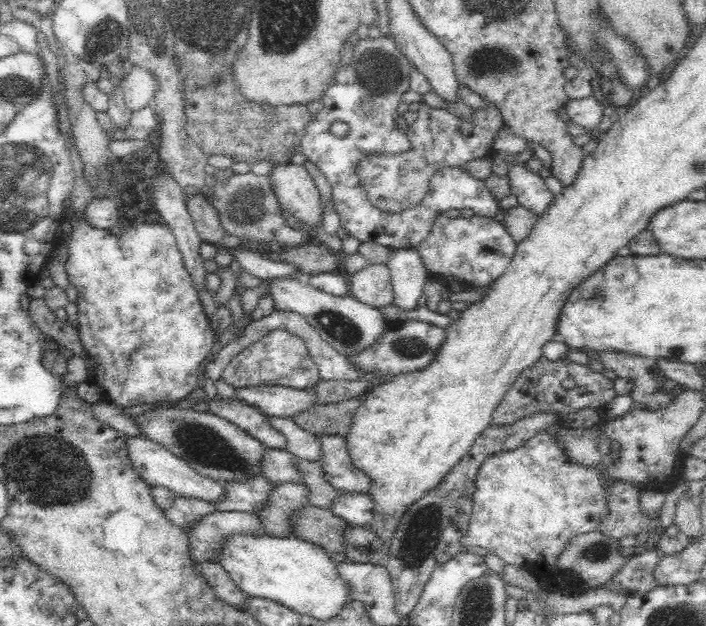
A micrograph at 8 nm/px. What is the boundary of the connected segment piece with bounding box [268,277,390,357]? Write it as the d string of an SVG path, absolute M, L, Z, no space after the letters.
M281 277L271 280L268 293L273 298L276 310L297 312L304 316L334 350L348 357L377 345L376 341L382 338L384 331L390 326L390 320L383 316L381 309L364 304L353 295L332 296L301 283L299 279Z

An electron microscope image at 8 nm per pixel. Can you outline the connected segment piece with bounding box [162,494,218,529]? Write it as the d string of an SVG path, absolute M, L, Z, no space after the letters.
M174 494L172 502L168 508L164 508L162 513L166 515L166 518L174 523L176 526L182 528L190 528L200 516L204 514L210 514L218 510L216 503L202 500L201 498L184 498Z

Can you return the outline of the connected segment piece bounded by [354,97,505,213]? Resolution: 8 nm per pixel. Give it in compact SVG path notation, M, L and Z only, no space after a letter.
M483 97L482 106L471 109L472 116L455 116L446 109L432 108L420 100L418 117L405 130L411 149L401 153L366 152L354 170L369 204L390 213L407 210L424 201L424 192L433 171L442 166L463 167L469 160L490 154L495 134L505 125L502 111Z

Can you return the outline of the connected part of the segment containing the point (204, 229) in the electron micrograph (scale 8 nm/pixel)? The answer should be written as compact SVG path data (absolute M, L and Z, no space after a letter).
M187 194L186 207L190 217L194 221L195 229L200 235L202 242L220 244L227 236L218 221L216 210L211 206L208 199L200 194Z

